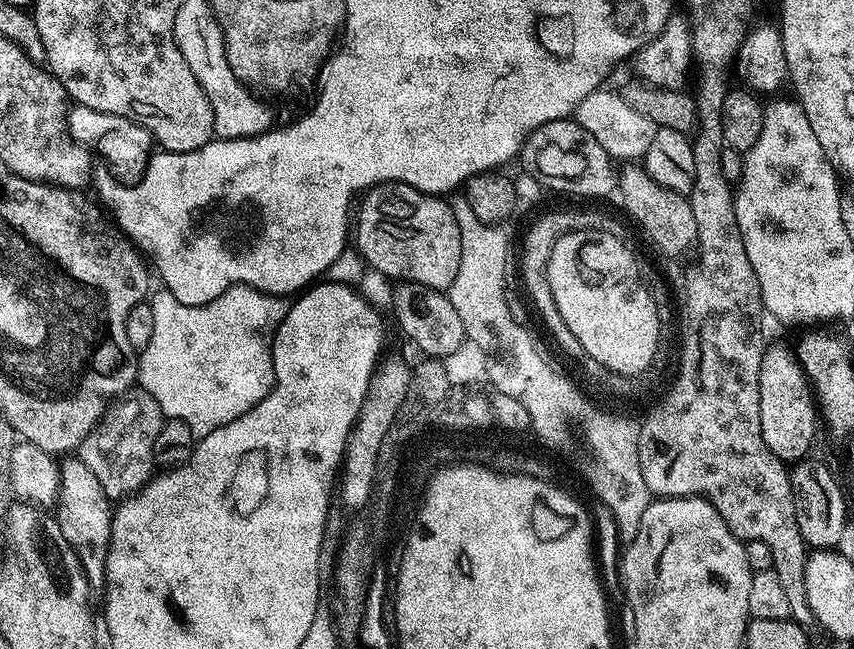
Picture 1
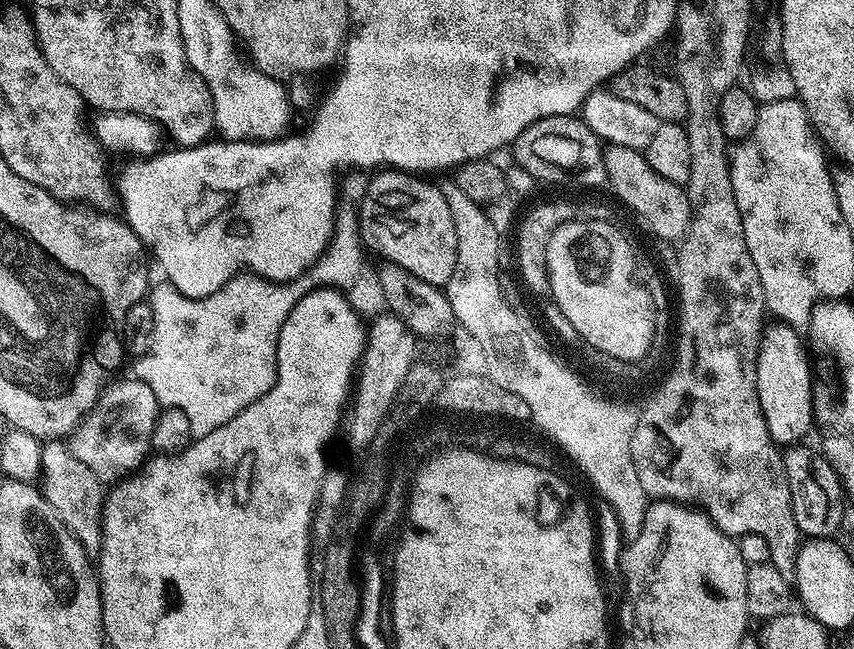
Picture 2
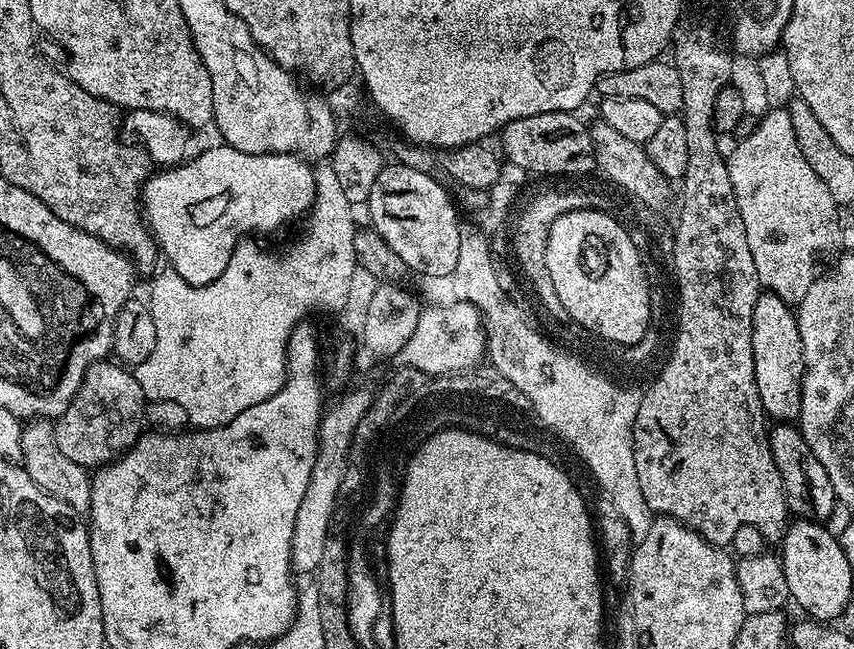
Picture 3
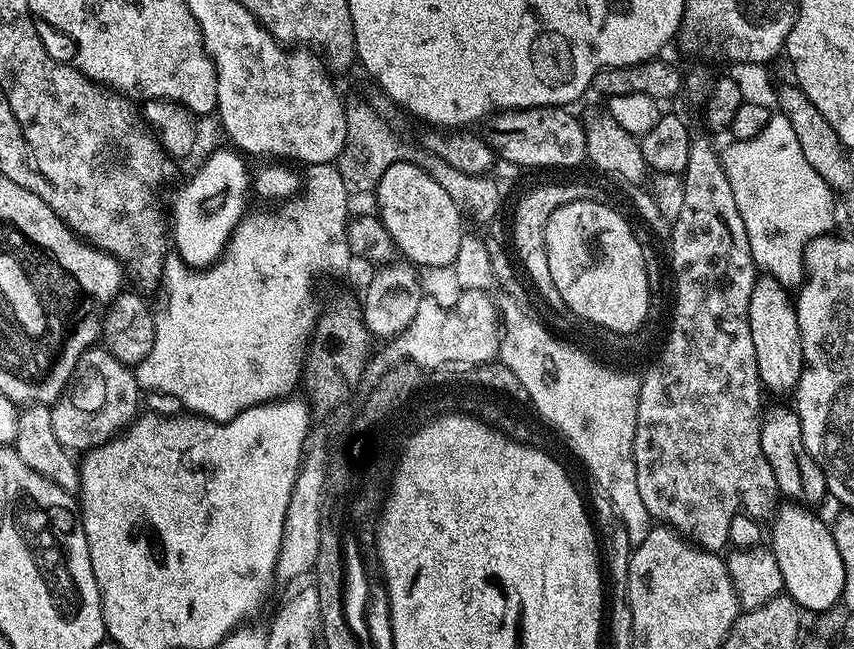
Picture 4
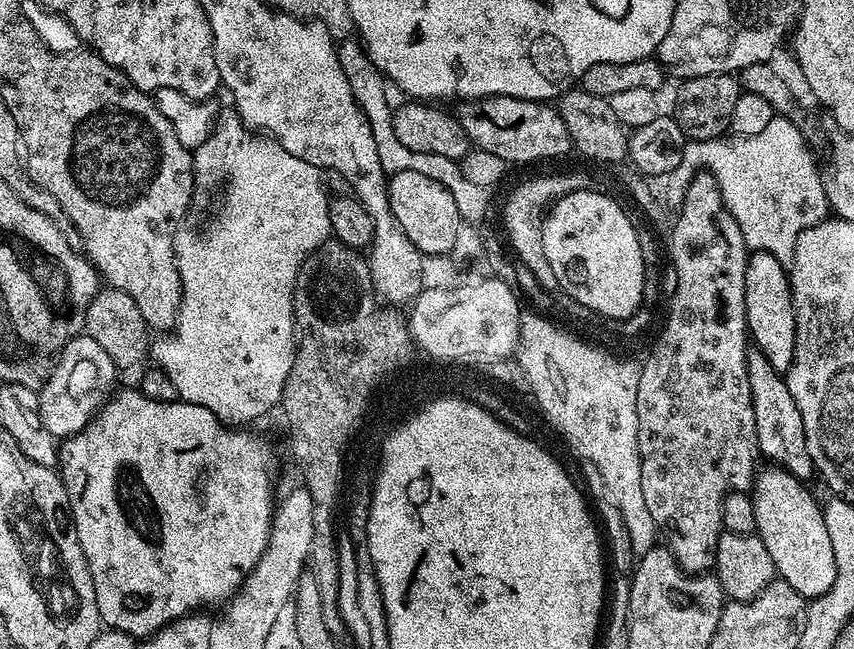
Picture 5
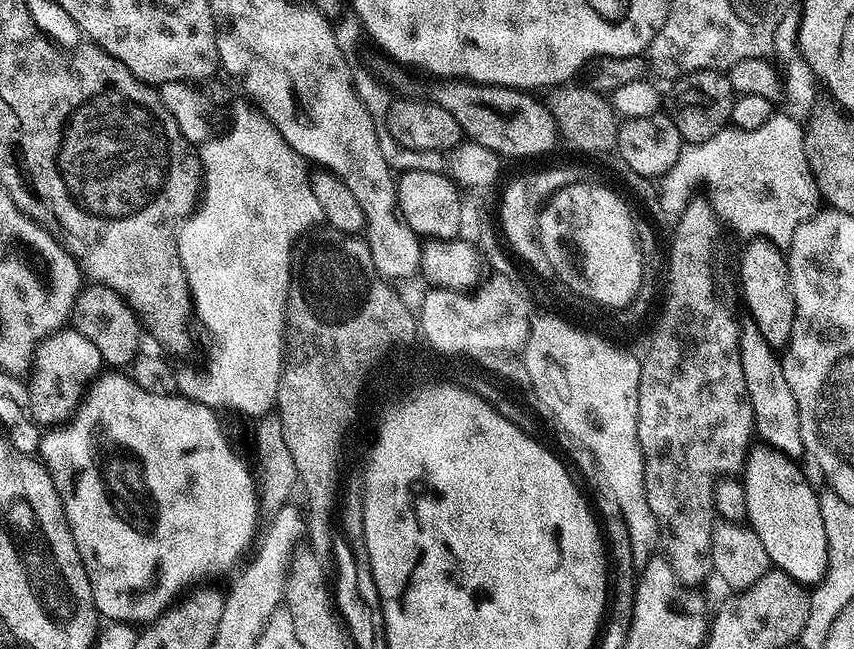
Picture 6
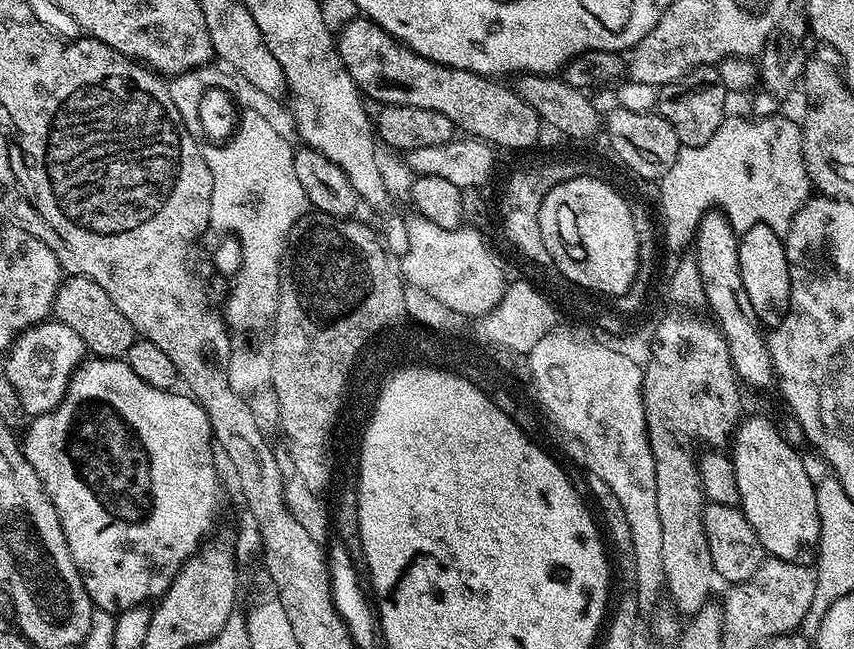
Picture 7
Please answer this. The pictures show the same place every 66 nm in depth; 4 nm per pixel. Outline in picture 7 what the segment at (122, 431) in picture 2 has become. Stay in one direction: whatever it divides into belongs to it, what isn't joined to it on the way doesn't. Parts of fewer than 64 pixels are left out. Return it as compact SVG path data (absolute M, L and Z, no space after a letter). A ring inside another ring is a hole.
M49 318L43 324L27 328L5 356L8 357L3 357L2 363L6 368L6 378L10 378L10 386L18 390L25 417L35 418L45 416L62 402L70 378L86 359L86 345L70 326Z

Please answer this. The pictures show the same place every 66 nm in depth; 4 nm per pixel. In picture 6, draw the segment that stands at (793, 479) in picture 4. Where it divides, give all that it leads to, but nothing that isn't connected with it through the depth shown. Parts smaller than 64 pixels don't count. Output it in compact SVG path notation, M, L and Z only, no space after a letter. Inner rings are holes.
M744 314L738 320L740 336L738 350L742 360L742 375L746 378L746 394L750 394L752 422L754 432L763 443L774 450L793 458L805 455L804 443L800 437L798 422L798 402L794 402L794 393L790 391L790 382L786 382L784 365L777 349L771 348L762 338L758 326L754 326L752 317Z

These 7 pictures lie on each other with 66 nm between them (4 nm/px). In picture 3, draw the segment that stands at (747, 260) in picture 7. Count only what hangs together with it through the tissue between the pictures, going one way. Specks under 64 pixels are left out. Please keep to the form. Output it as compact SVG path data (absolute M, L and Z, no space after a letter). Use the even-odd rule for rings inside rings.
M767 290L761 291L758 302L754 302L752 345L754 382L758 386L758 398L764 407L765 417L776 422L795 421L800 415L804 381L802 334L798 334L795 311L789 304L782 302L782 298Z

